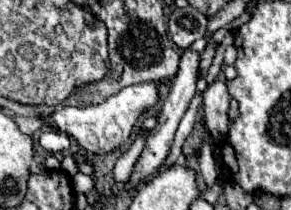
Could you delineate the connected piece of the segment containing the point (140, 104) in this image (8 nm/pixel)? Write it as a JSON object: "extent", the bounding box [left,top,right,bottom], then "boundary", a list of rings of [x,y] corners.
{"extent":[41,81,159,155],"boundary":[[[149,81],[149,83],[137,83],[137,85],[129,85],[125,89],[121,89],[119,93],[111,95],[109,99],[105,99],[99,105],[89,105],[89,107],[61,107],[49,115],[41,115],[43,123],[49,125],[51,129],[63,131],[71,137],[75,137],[75,141],[89,153],[95,155],[107,155],[113,153],[115,149],[119,149],[131,135],[131,129],[135,125],[135,121],[139,119],[139,115],[153,107],[159,99],[159,81]]]}

